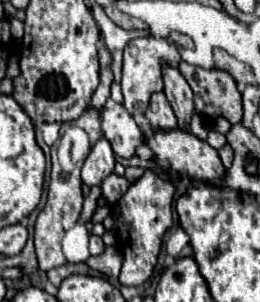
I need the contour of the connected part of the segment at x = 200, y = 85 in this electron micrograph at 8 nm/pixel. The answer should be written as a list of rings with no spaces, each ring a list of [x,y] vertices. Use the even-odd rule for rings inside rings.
[[[180,62],[178,68],[194,92],[196,112],[202,116],[204,122],[206,122],[206,118],[214,118],[214,116],[224,116],[230,124],[242,122],[242,94],[238,92],[236,82],[234,82],[234,78],[230,78],[230,74],[226,74],[224,70],[216,70],[216,68],[206,70],[200,66],[190,66],[186,62]]]

